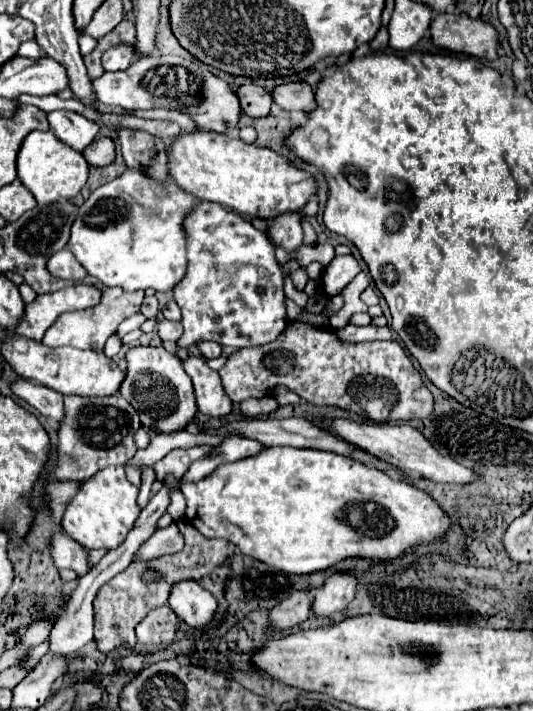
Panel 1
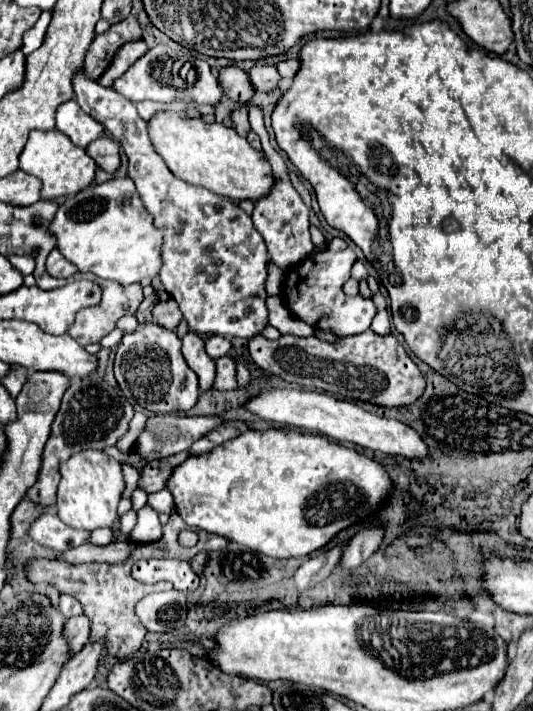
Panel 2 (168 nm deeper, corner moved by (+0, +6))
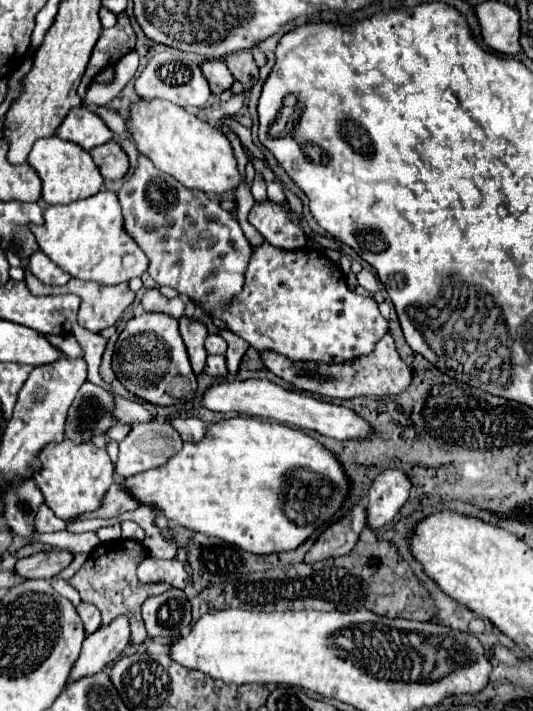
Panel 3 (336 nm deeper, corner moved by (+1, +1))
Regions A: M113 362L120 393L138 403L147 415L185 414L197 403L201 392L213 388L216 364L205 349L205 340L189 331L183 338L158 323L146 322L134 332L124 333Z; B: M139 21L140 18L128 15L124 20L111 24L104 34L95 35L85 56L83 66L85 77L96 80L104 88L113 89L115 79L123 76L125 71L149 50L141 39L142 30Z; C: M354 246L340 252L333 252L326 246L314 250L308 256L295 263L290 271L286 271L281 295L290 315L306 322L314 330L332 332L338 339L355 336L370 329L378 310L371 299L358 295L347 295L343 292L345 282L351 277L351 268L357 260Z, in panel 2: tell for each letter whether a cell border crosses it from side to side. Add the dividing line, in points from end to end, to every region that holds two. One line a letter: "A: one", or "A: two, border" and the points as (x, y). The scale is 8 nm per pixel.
A: two, border (181, 338), (181, 353), (189, 368), (196, 375), (198, 388), (201, 391)
B: two, border (140, 39), (124, 43), (115, 52), (111, 61), (97, 80)
C: one

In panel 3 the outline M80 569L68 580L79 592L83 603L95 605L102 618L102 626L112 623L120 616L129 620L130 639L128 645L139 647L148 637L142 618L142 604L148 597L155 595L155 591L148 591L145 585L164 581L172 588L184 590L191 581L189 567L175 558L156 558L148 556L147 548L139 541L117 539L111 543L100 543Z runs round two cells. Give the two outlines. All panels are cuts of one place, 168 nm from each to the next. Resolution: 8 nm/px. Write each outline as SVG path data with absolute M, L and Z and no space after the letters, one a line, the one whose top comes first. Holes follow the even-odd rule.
M120 538L111 543L100 543L88 556L87 561L68 580L68 583L79 592L83 603L95 605L99 610L102 626L107 626L117 617L127 617L130 628L128 645L139 647L148 637L142 618L142 604L148 597L155 595L155 591L146 590L146 584L139 582L136 575L137 567L148 556L147 548L139 541Z
M147 556L136 570L137 578L142 584L164 581L172 588L184 590L191 581L189 567L175 558L156 558Z

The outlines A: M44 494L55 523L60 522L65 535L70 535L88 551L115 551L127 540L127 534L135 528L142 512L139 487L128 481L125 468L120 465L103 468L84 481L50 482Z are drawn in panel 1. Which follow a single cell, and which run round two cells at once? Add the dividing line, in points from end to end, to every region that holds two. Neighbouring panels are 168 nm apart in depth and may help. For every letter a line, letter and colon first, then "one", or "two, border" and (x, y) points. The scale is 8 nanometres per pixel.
A: two, border (83, 481), (76, 494), (65, 507), (60, 521)

